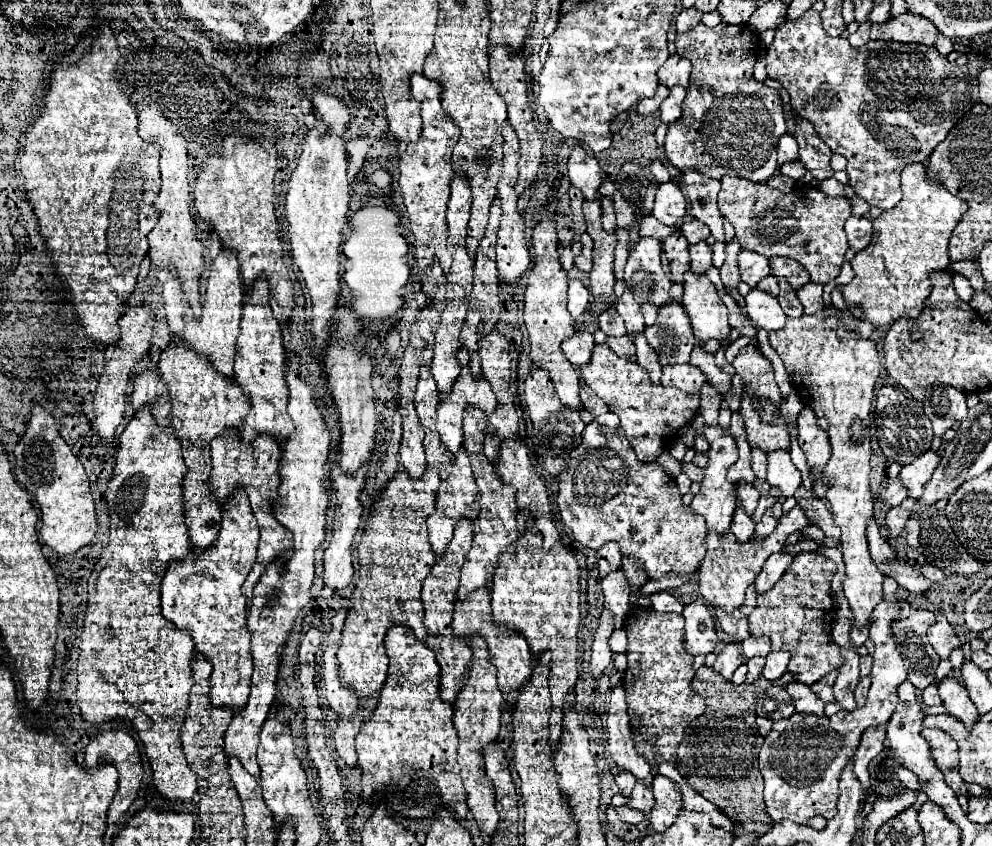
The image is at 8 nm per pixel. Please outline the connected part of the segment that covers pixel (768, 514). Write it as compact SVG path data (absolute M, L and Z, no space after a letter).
M769 507L765 513L763 513L763 517L761 517L761 521L757 523L757 529L755 529L755 535L757 537L761 537L761 535L769 535L773 529L777 527L777 519L773 517L773 509Z

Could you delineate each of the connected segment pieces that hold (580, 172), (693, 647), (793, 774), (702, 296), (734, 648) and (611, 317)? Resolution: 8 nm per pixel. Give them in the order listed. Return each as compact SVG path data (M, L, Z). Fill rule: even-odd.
M575 145L567 161L571 183L585 195L585 199L595 199L597 189L603 183L603 171L595 157L591 157L581 145Z
M691 603L683 611L685 617L685 647L691 655L707 655L717 647L713 617L703 603Z
M883 599L873 609L871 641L875 643L875 653L871 689L863 707L857 707L853 713L839 711L833 717L795 713L791 719L773 723L773 729L765 737L765 743L759 751L759 769L765 779L763 799L773 821L789 819L793 823L807 825L807 821L815 815L821 815L825 819L835 817L839 799L839 775L847 765L849 755L857 751L861 733L867 727L877 727L889 721L897 707L897 687L907 679L907 669L891 631L891 623L901 619L899 611L899 601L889 599Z
M691 271L685 273L683 289L683 307L691 319L693 335L699 341L715 339L717 343L721 343L721 349L729 347L729 313L707 275L695 275Z
M729 643L723 647L723 651L717 655L717 661L713 665L713 669L717 673L721 673L727 681L731 681L733 671L743 663L743 657L739 653L739 645L737 643Z
M611 307L607 311L603 311L599 315L599 327L609 335L609 337L621 337L627 333L625 325L623 325L623 319L619 319L617 311Z

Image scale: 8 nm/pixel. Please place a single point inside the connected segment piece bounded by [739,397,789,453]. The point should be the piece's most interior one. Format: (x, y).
(768, 438)

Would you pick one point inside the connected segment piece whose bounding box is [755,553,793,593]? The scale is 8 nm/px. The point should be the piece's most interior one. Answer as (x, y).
(775, 566)

